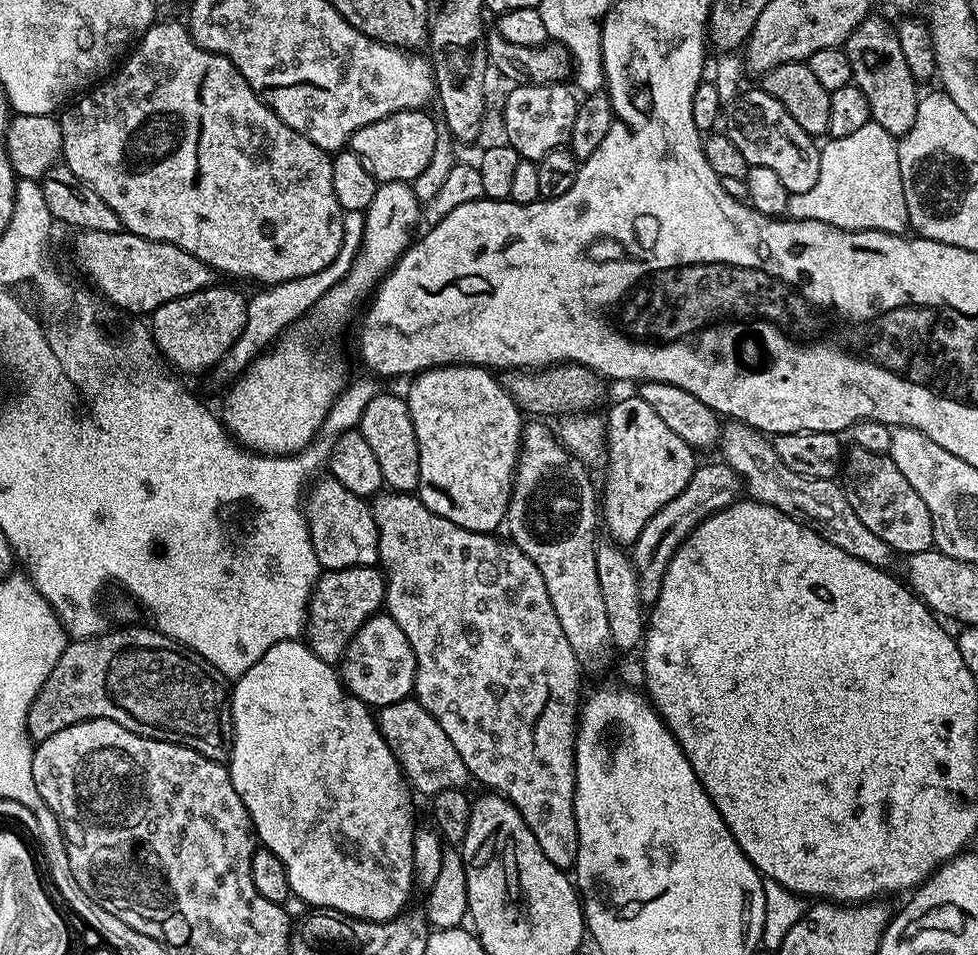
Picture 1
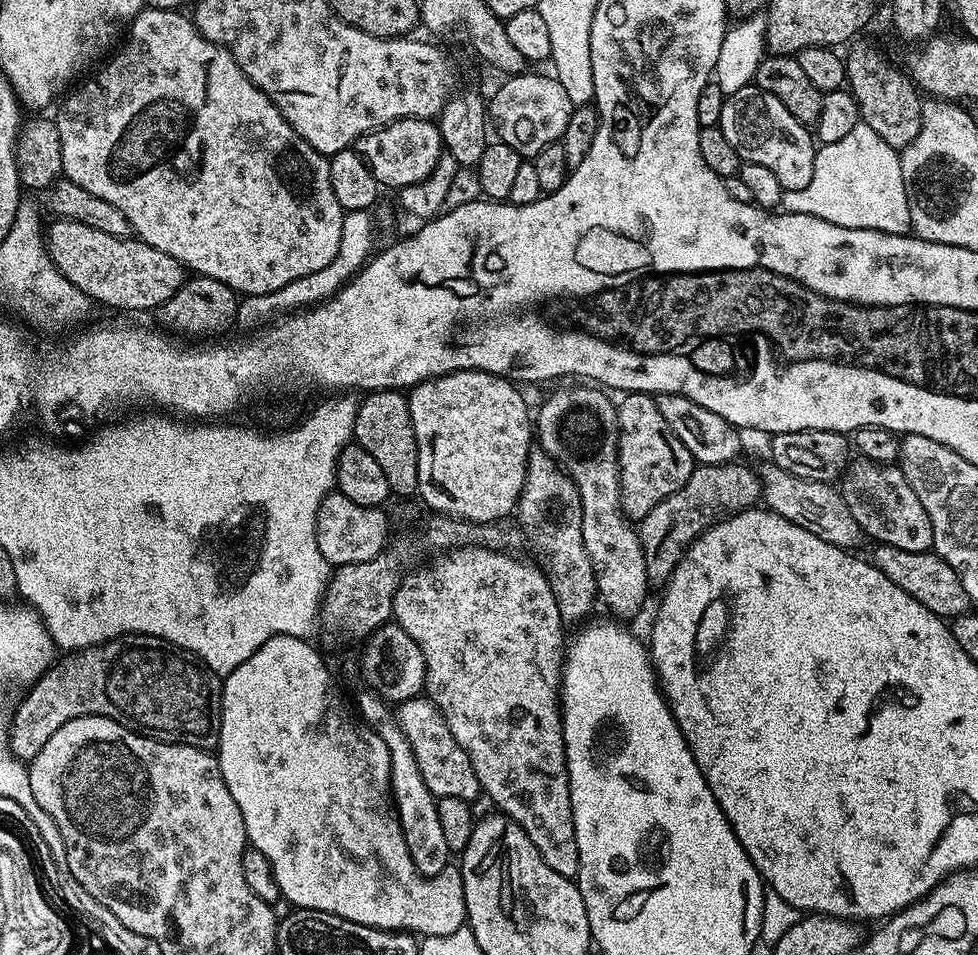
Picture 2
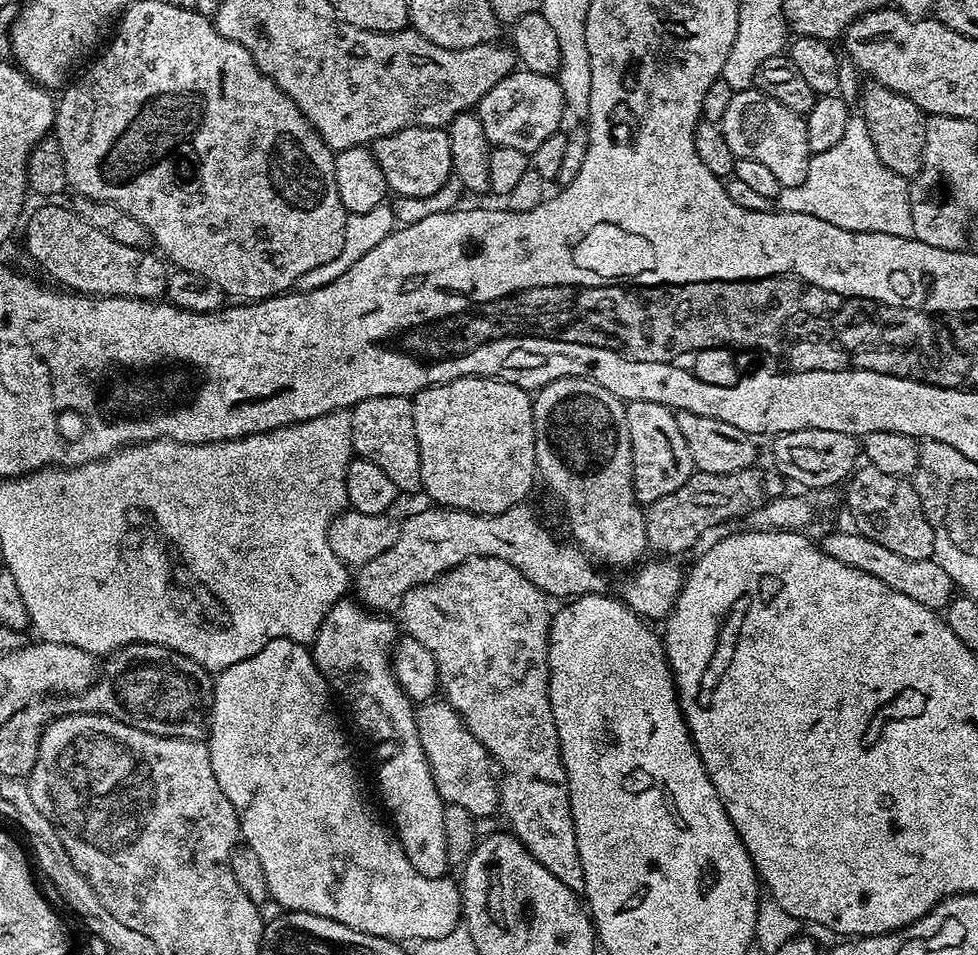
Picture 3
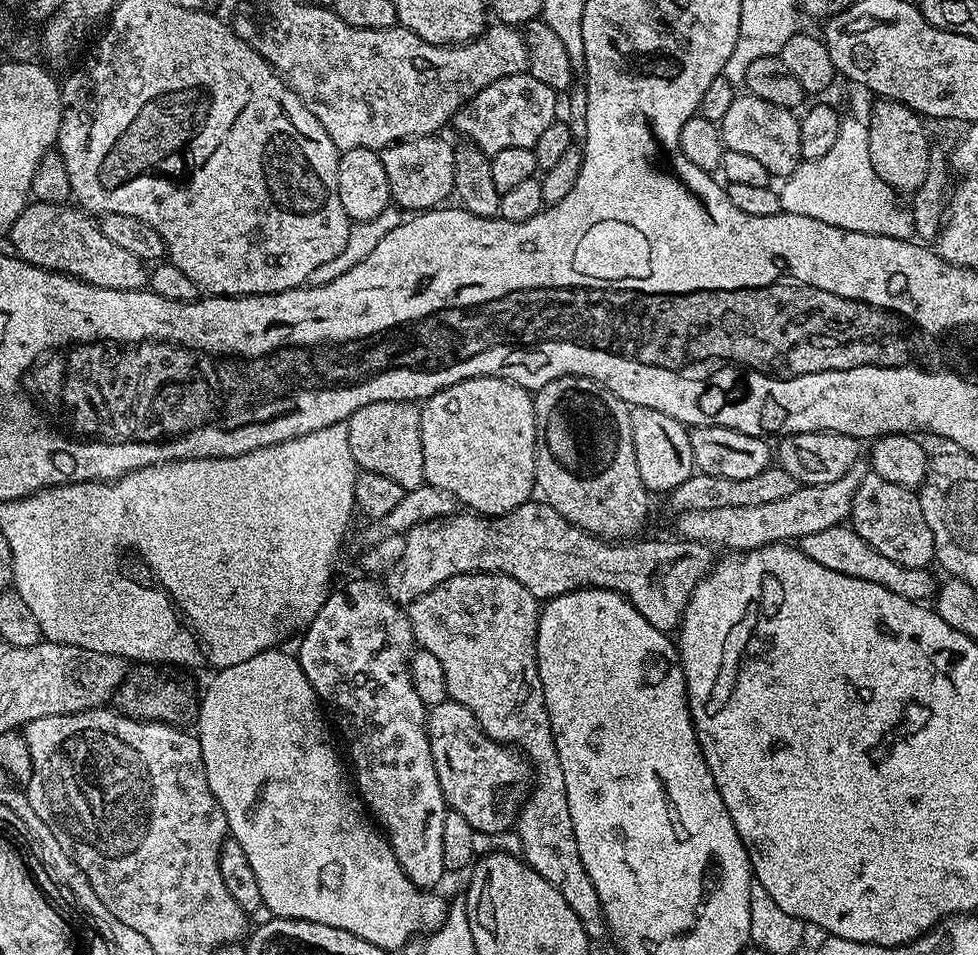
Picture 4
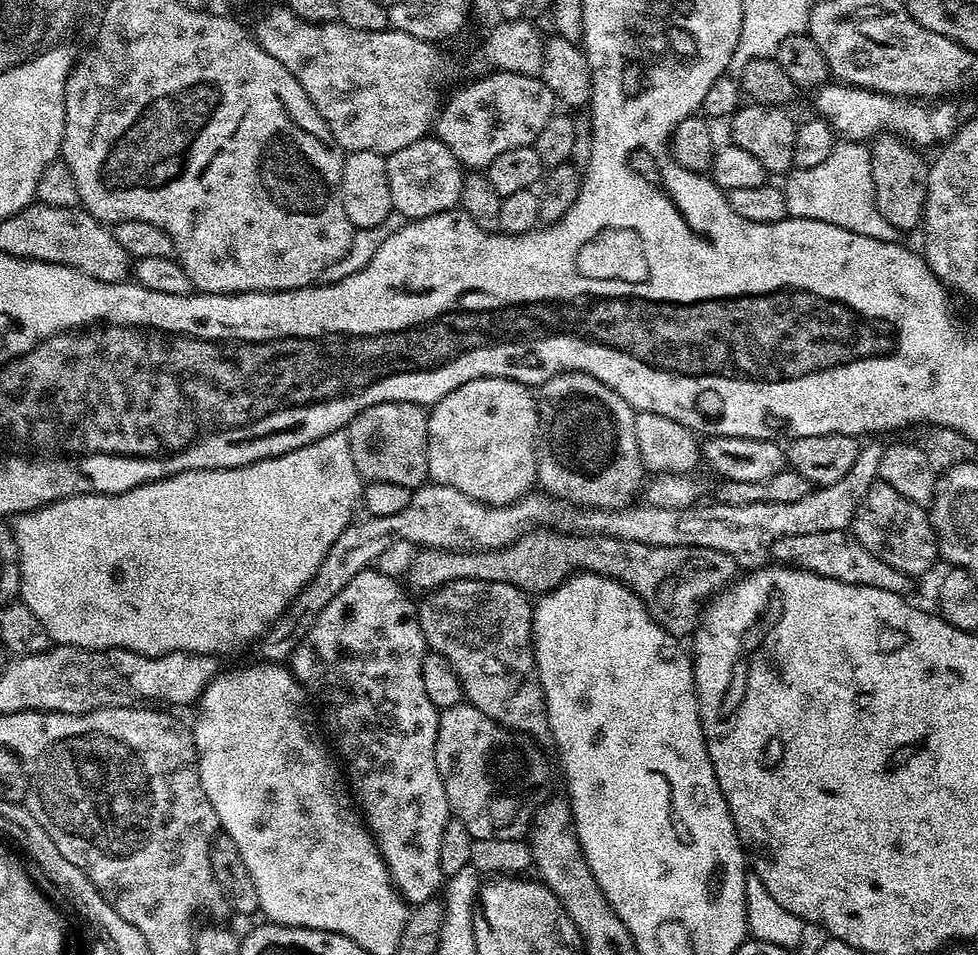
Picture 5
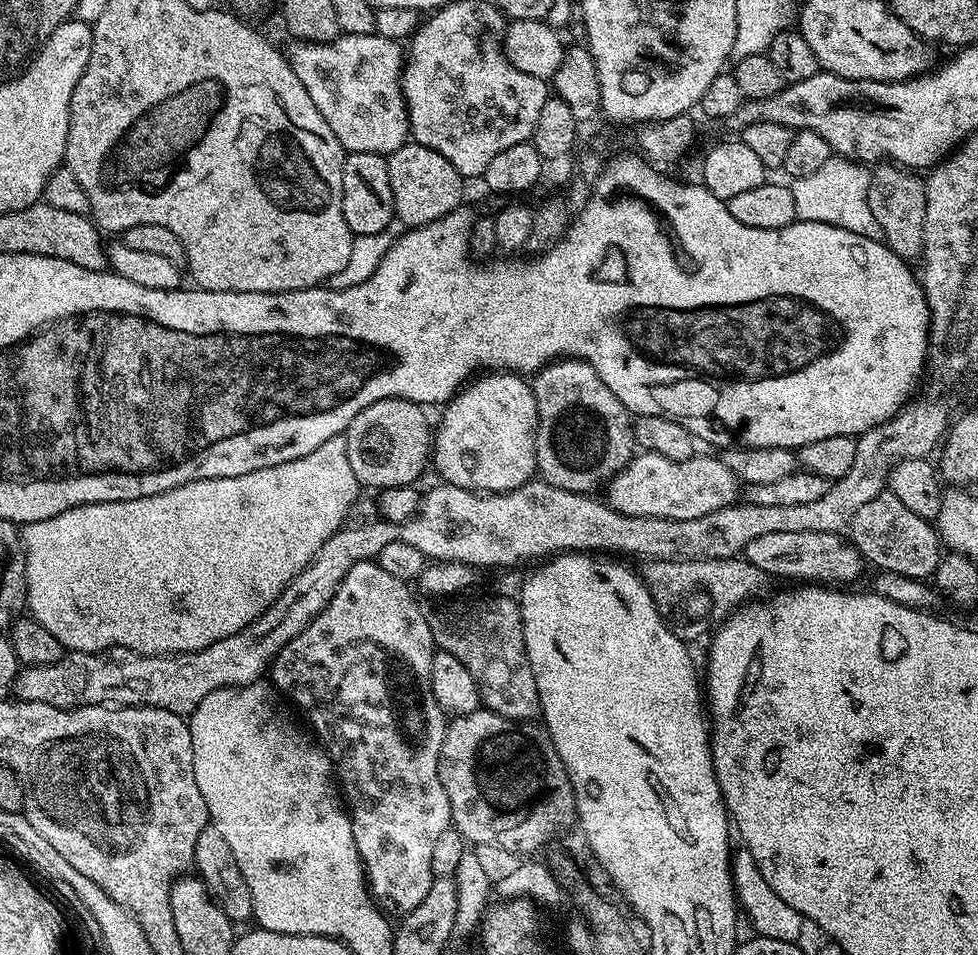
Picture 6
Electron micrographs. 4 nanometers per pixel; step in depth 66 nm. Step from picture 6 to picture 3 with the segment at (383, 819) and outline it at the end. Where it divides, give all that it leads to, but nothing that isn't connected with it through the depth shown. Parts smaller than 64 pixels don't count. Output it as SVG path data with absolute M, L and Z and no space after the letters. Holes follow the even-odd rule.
M345 598L336 603L326 614L310 651L318 670L324 675L329 689L337 697L344 699L352 720L368 736L381 740L384 744L396 744L392 756L388 756L380 764L376 772L376 788L380 791L379 803L384 803L383 811L392 815L391 827L396 833L402 850L412 857L414 870L426 878L447 876L450 865L446 856L445 827L443 825L444 799L434 786L434 778L430 774L430 766L426 762L426 754L422 750L422 742L418 742L416 729L416 708L414 701L402 690L402 686L392 673L392 650L398 643L398 628L391 624L384 614L369 612L363 604L352 598Z

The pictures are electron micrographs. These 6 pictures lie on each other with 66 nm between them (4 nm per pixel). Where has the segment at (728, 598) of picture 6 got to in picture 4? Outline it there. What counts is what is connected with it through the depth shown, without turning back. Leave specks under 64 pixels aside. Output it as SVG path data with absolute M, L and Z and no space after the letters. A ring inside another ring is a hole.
M533 498L522 506L508 512L505 516L485 518L469 511L444 516L427 524L414 526L404 536L402 558L394 562L382 580L382 587L392 601L401 606L413 604L422 594L434 590L442 582L455 576L471 572L497 572L503 576L514 578L534 594L534 598L547 602L562 594L570 594L579 588L601 588L625 596L659 632L675 633L680 621L684 619L684 611L698 586L708 577L714 563L713 549L707 544L699 544L696 540L644 540L636 538L631 542L613 542L602 536L595 536L578 526L571 524L558 510L554 510L547 502Z

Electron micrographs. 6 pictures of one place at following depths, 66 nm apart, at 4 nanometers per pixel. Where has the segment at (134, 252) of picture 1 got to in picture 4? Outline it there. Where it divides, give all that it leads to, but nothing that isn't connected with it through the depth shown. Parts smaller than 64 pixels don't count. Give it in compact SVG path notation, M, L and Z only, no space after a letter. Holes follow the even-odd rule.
M29 203L18 214L6 237L12 243L11 251L28 264L51 272L63 272L87 284L106 290L141 291L146 284L146 264L130 250L110 242L98 227L97 221L79 207L67 204Z

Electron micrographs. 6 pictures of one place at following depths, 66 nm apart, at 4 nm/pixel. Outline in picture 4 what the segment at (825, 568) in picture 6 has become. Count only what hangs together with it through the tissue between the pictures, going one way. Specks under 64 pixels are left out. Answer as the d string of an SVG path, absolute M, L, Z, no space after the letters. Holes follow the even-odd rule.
M839 524L830 526L830 530L818 530L818 534L806 534L806 538L798 541L798 547L806 554L806 558L814 558L814 562L818 562L818 566L826 566L826 570L838 570L838 574L850 574L850 578L862 578L862 582L878 582L878 586L886 586L886 590L894 590L894 594L902 594L902 598L907 600L931 601L938 587L937 581L932 581L928 568L898 566L898 562L878 554L878 550L874 550L874 546L870 546L870 542L866 542L866 538L859 536L851 526Z

